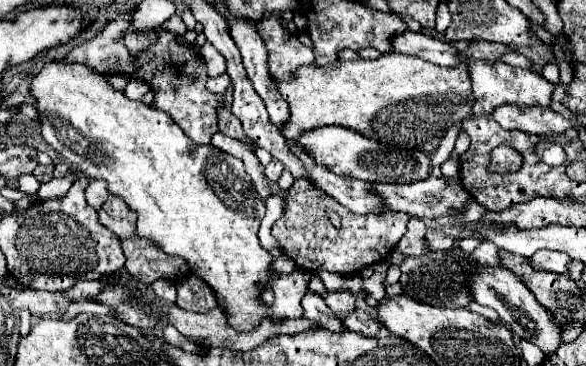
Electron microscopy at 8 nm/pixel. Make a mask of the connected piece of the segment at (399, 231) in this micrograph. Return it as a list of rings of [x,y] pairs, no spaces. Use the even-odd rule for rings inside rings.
[[[305,177],[295,179],[295,183],[285,191],[287,211],[273,225],[273,237],[279,241],[281,251],[297,263],[303,271],[331,271],[339,275],[359,273],[361,269],[385,261],[387,255],[395,249],[399,239],[405,233],[407,221],[411,219],[401,211],[379,211],[367,215],[355,215],[343,205],[335,203],[327,193],[317,189]],[[335,215],[339,223],[335,223]]]

